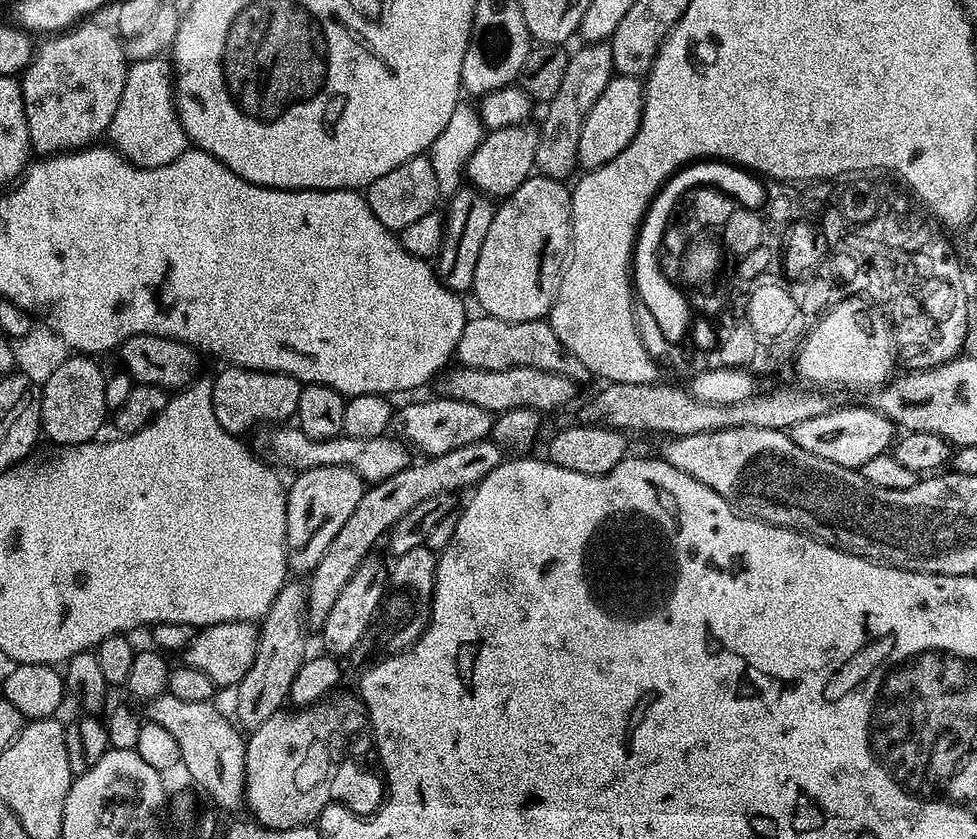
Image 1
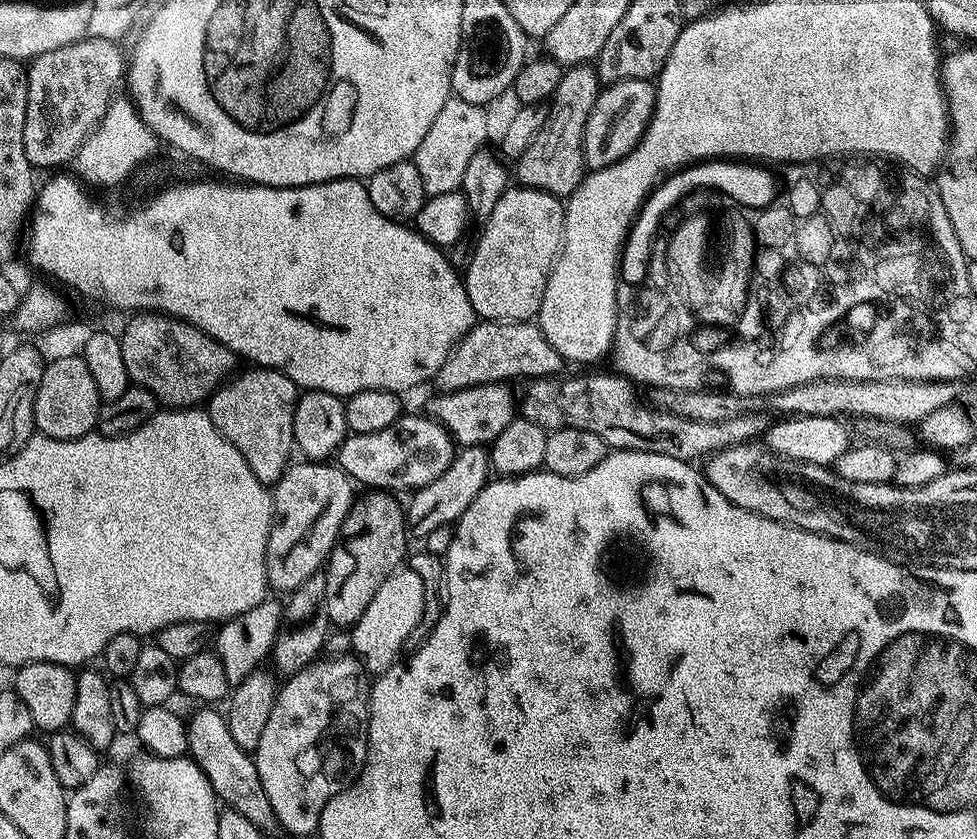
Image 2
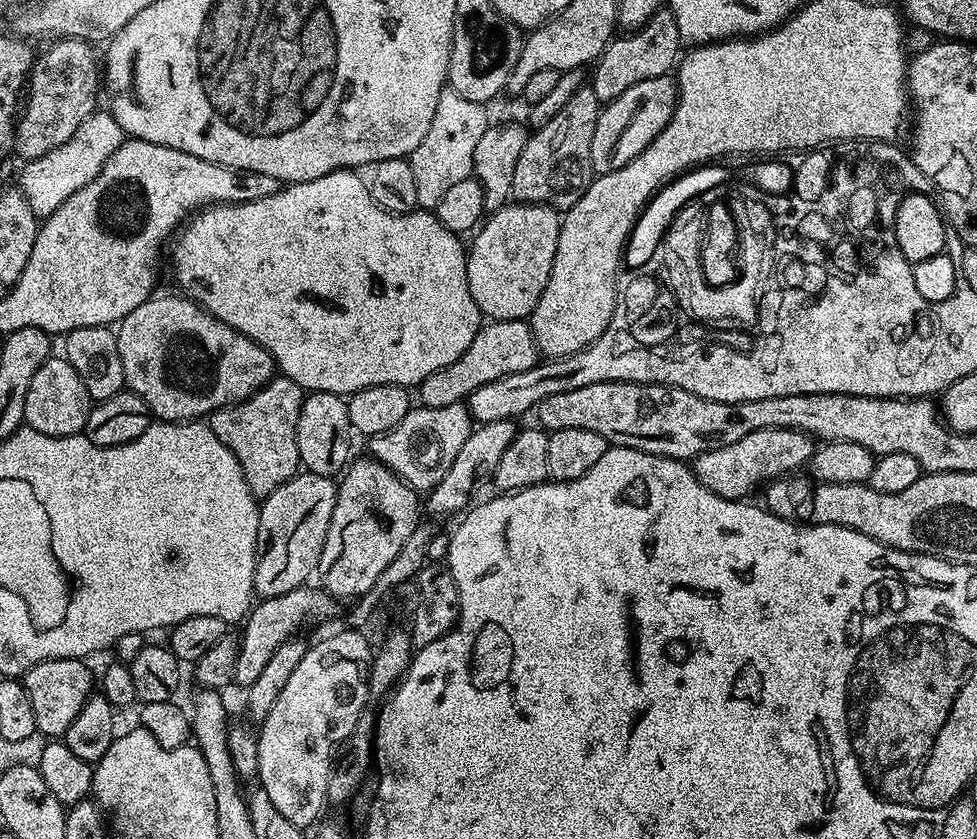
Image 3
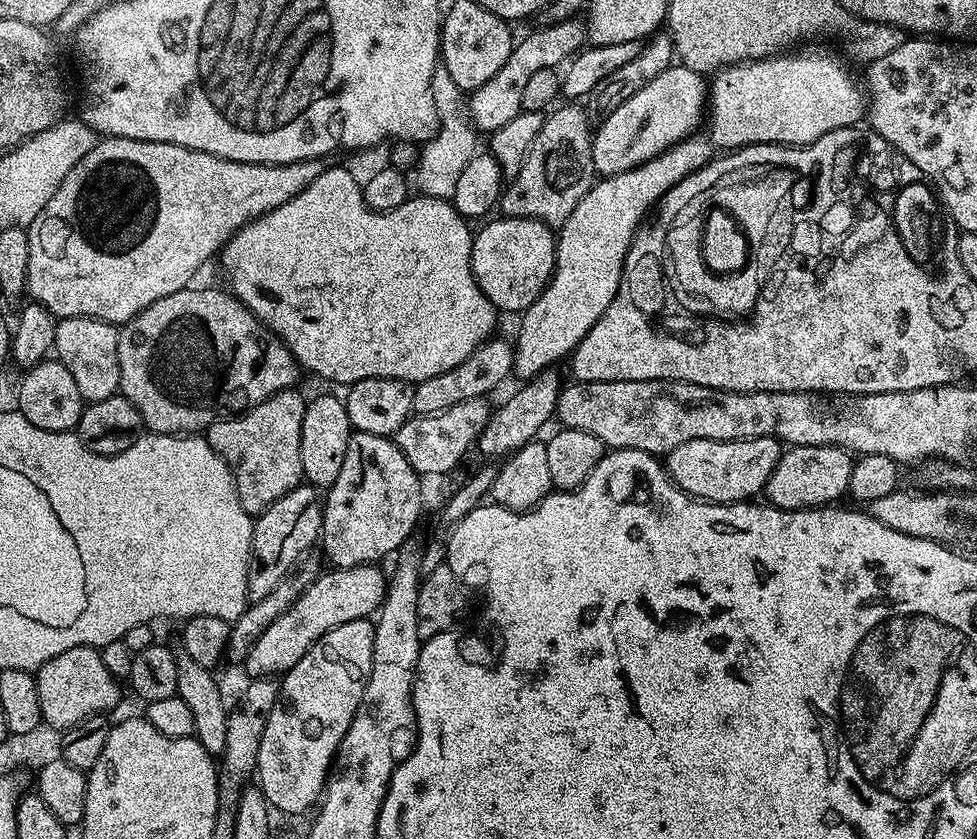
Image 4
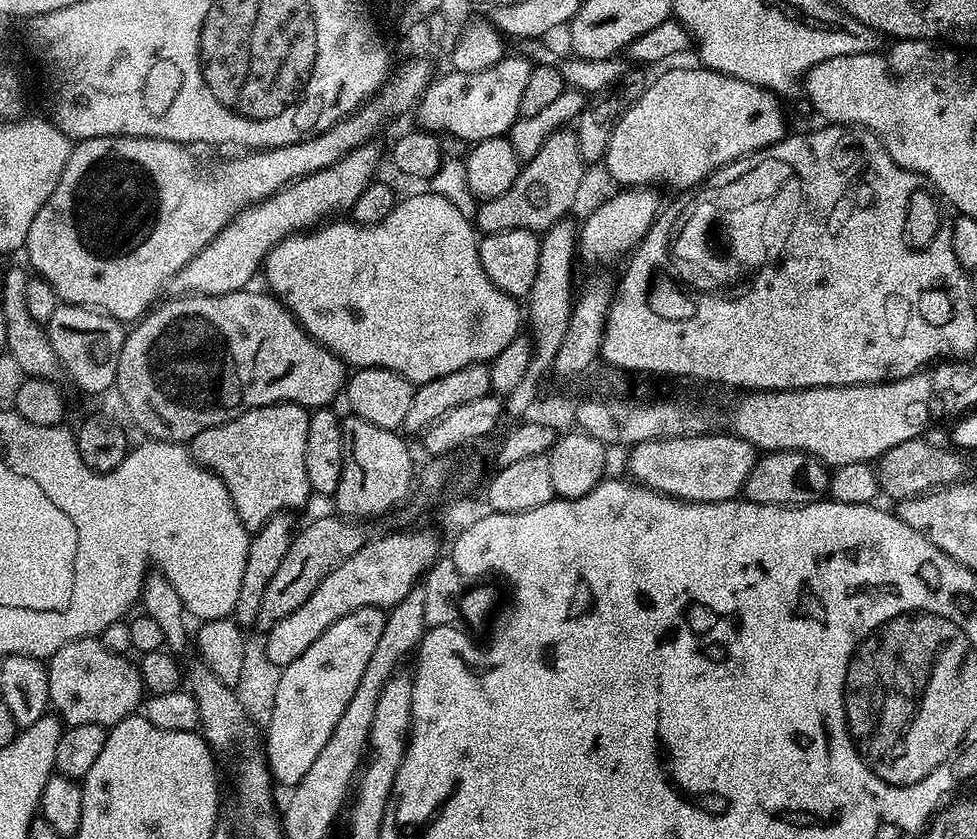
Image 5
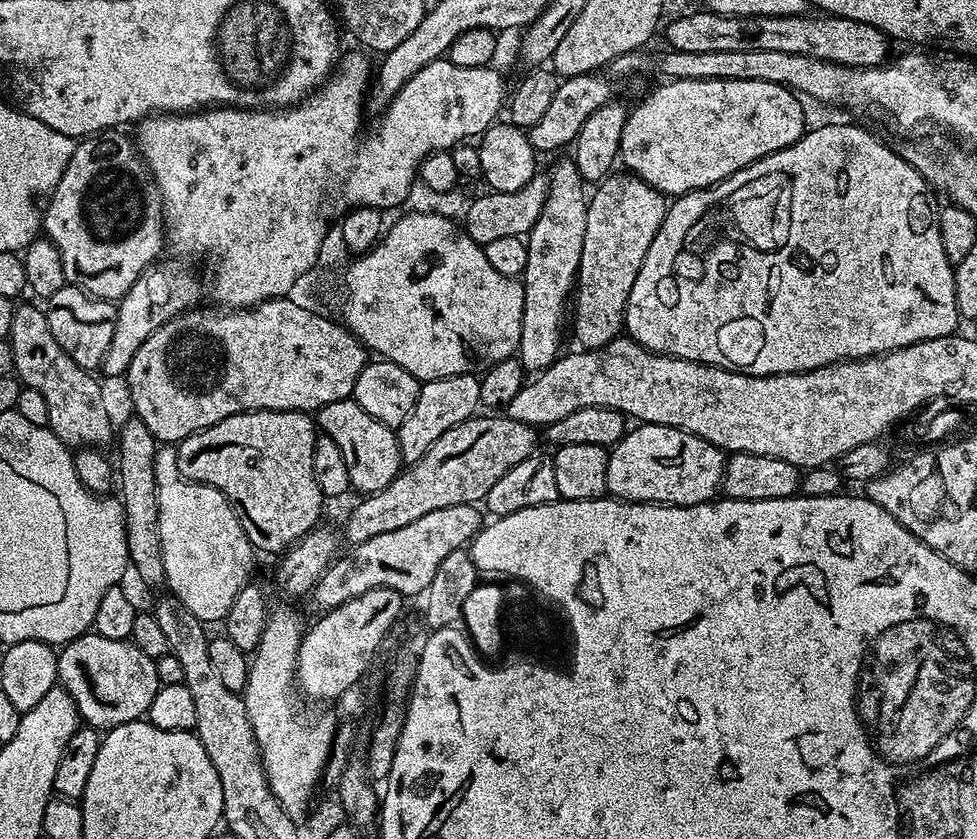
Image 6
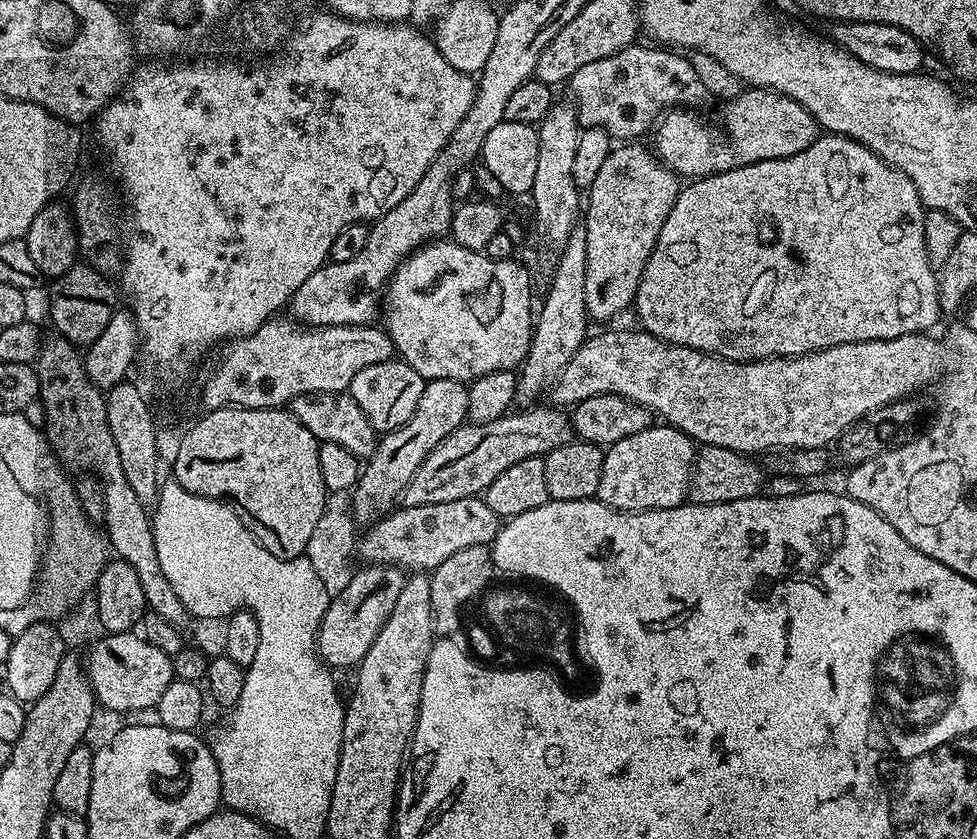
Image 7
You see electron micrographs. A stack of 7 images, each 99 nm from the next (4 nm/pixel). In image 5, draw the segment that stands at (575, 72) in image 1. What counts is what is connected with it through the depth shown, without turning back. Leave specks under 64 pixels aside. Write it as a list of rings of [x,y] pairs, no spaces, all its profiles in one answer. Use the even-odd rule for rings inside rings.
[[[568,126],[559,128],[557,132],[550,134],[550,138],[546,138],[542,150],[538,150],[538,154],[534,154],[534,158],[530,158],[521,167],[518,178],[514,178],[514,186],[510,186],[506,194],[498,194],[498,198],[485,200],[477,207],[475,227],[484,234],[498,234],[502,230],[530,230],[537,234],[547,232],[550,226],[554,226],[571,213],[568,211],[571,210],[572,203],[575,202],[576,195],[584,184],[584,171],[586,171],[586,165],[578,150],[575,131]]]

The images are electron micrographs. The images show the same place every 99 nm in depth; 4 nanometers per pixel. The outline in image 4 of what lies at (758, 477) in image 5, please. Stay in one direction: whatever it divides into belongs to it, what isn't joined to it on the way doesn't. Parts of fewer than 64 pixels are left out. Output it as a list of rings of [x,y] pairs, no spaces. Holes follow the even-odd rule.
[[[837,444],[822,446],[785,447],[780,454],[778,466],[770,474],[763,495],[767,503],[774,508],[783,508],[785,512],[797,512],[800,508],[823,508],[835,505],[848,496],[850,470],[854,463],[853,453]]]

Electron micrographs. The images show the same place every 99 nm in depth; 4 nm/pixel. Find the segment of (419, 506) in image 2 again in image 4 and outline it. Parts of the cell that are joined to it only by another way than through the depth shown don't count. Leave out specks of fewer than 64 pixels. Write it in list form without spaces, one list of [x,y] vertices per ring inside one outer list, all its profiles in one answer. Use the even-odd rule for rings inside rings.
[[[556,370],[539,372],[531,380],[521,383],[521,388],[501,406],[500,409],[493,411],[488,418],[488,425],[484,427],[484,433],[478,441],[478,452],[484,456],[507,457],[509,454],[521,448],[524,444],[529,444],[537,439],[541,434],[540,427],[549,419],[550,421],[556,414],[556,403],[560,397],[562,379]]]

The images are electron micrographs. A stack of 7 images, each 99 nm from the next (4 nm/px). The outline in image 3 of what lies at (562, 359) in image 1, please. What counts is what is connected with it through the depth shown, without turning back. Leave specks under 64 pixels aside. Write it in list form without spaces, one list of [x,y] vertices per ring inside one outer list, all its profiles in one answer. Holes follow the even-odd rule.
[[[493,320],[481,323],[478,334],[474,334],[474,342],[466,346],[462,358],[450,362],[450,366],[442,366],[442,370],[434,370],[434,374],[430,374],[430,378],[426,378],[418,386],[419,403],[425,408],[437,408],[467,401],[468,395],[478,390],[478,386],[486,386],[486,382],[498,382],[498,378],[506,374],[530,370],[536,363],[538,349],[528,320]]]

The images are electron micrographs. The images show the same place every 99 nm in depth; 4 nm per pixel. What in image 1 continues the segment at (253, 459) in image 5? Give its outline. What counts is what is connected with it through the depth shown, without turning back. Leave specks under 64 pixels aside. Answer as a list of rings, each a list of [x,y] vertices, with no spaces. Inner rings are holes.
[[[224,366],[212,380],[214,418],[218,418],[220,425],[233,434],[251,433],[261,426],[291,421],[296,414],[301,387],[299,380],[285,372],[259,372],[253,368]]]

